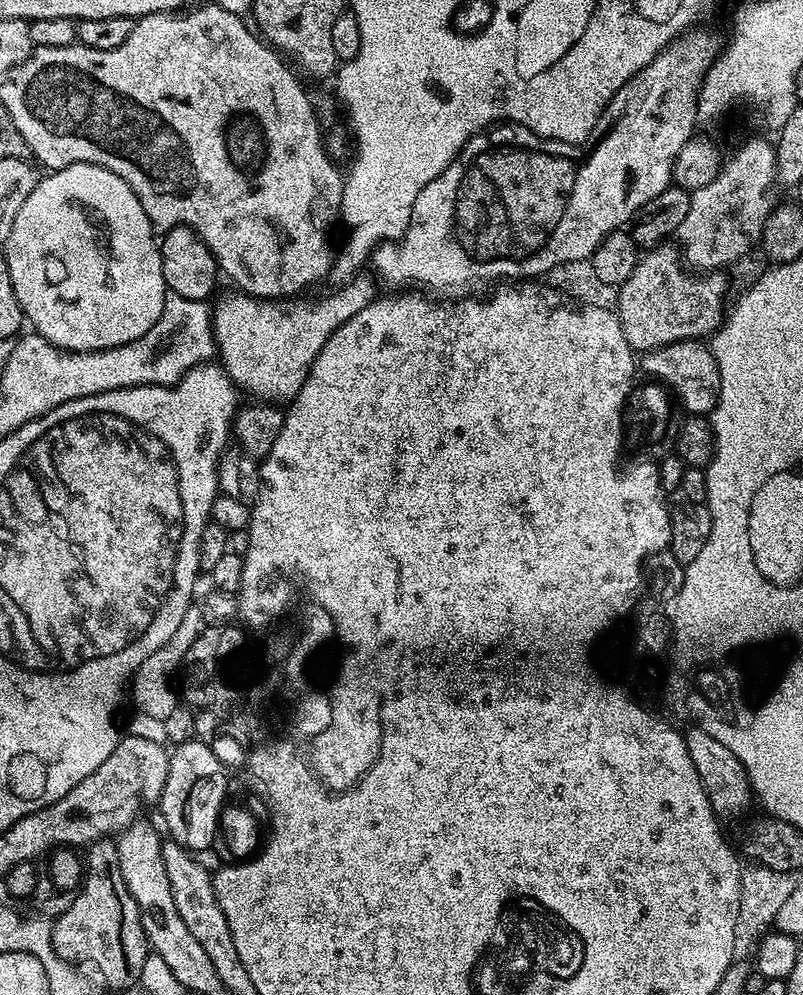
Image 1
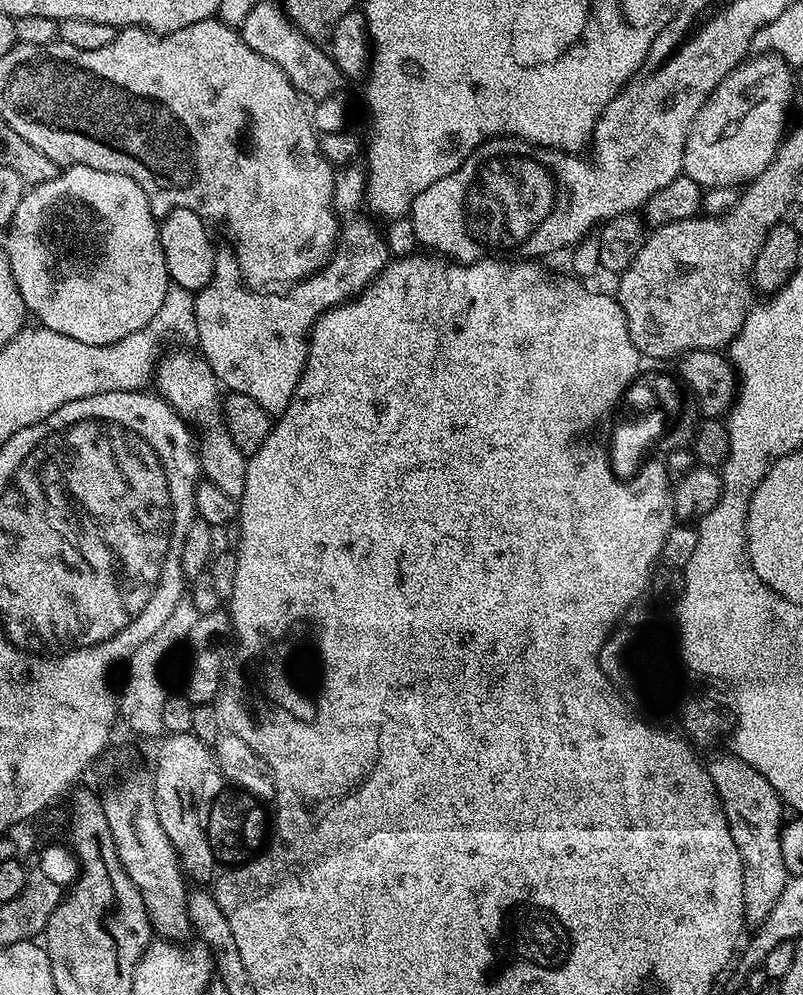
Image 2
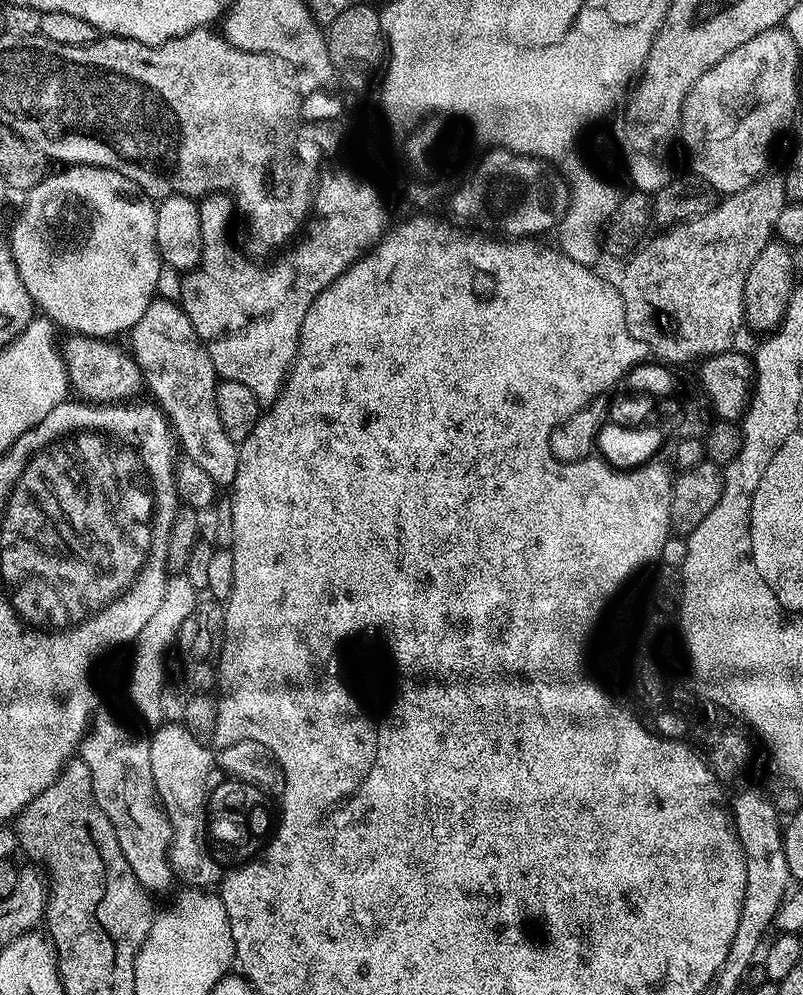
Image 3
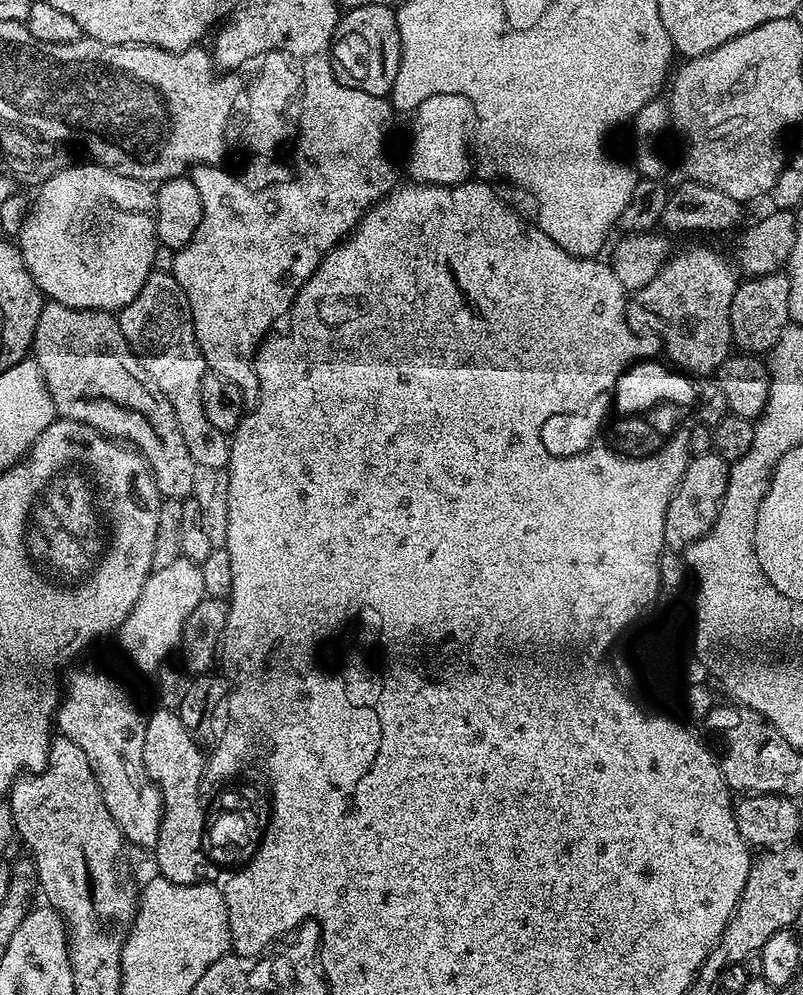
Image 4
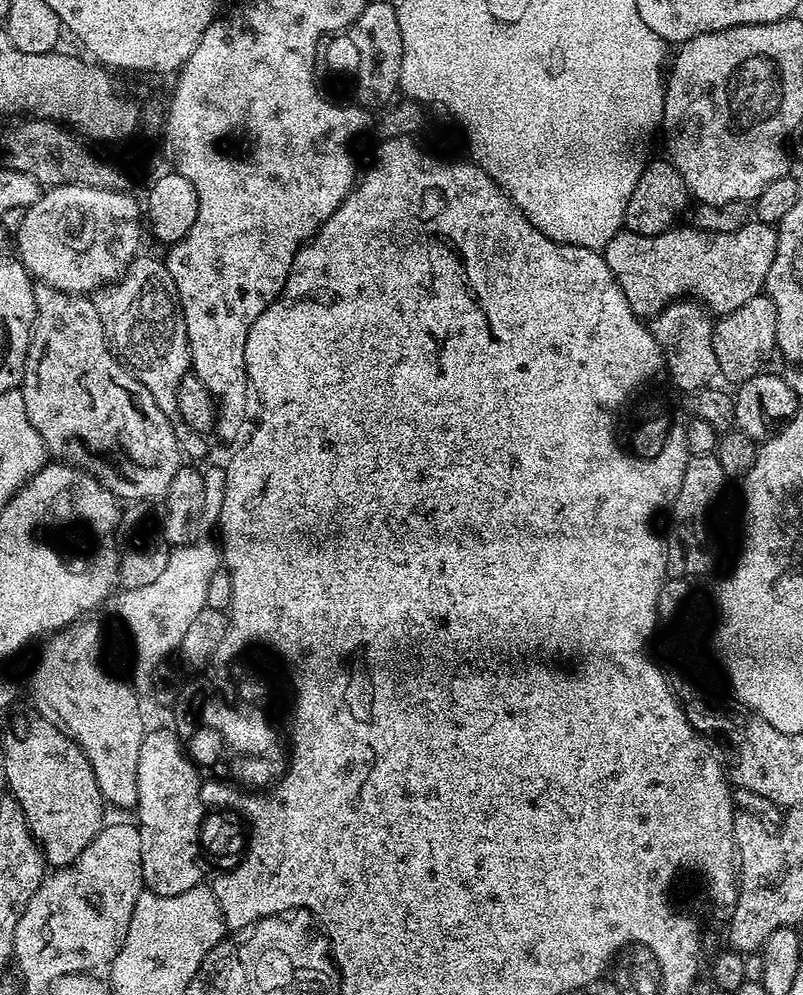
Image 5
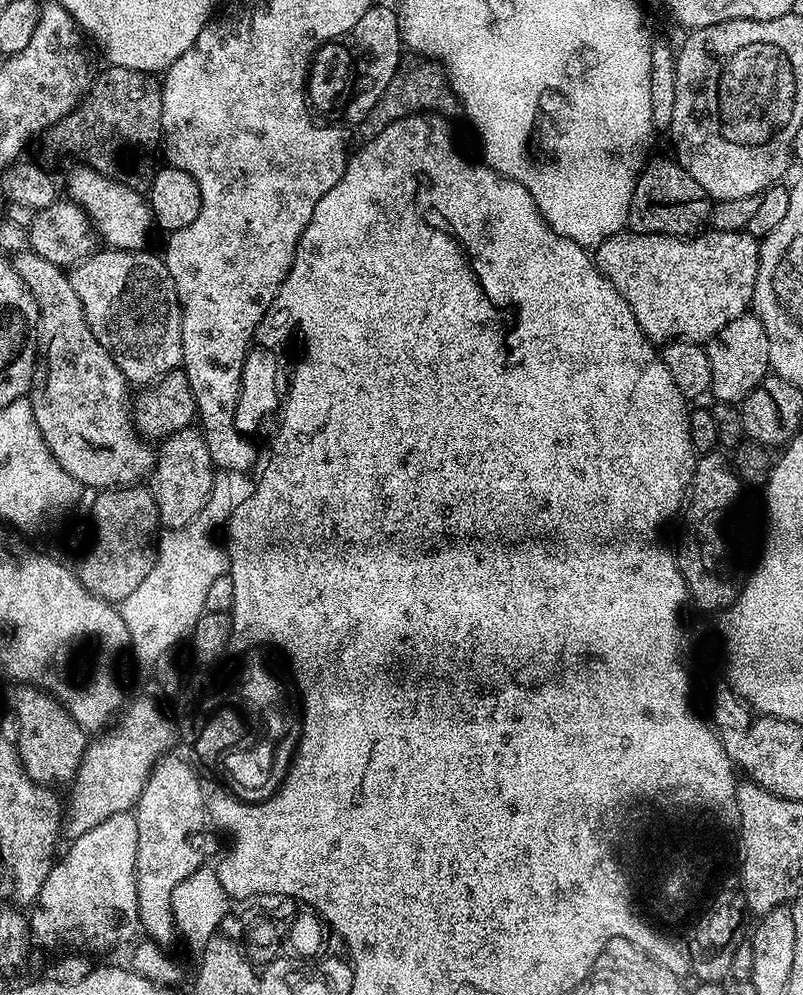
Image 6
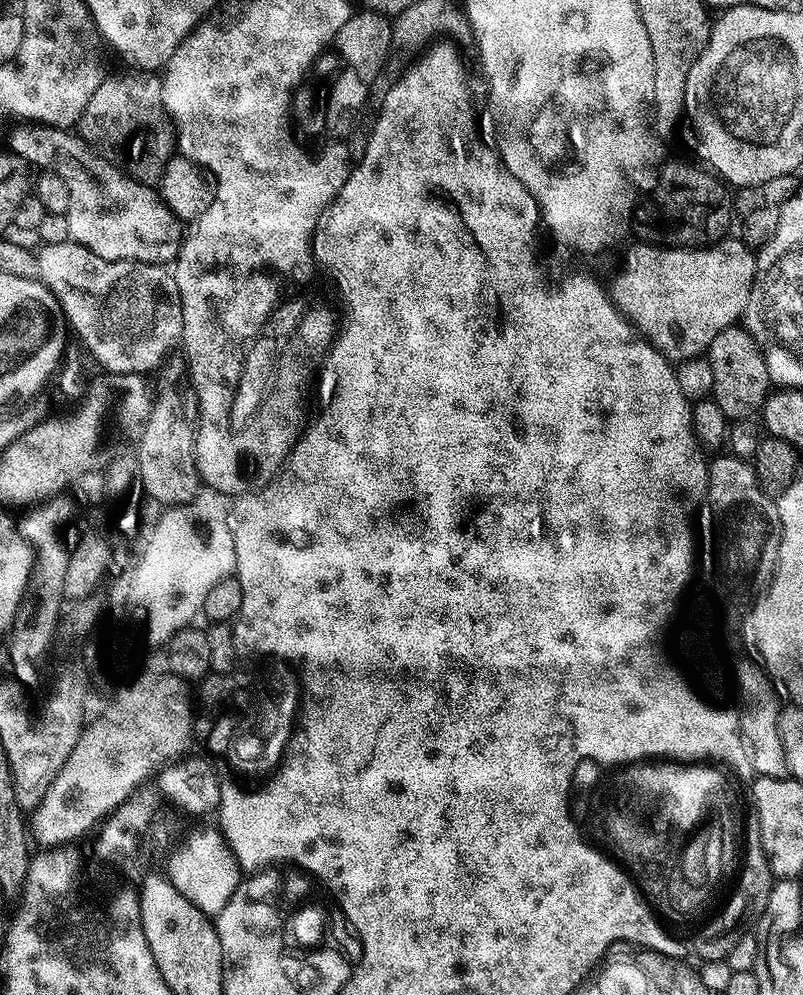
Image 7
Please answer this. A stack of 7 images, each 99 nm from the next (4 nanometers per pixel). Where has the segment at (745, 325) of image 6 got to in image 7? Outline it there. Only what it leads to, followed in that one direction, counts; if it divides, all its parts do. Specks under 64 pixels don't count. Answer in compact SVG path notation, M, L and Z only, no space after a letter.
M733 326L718 333L714 342L710 342L706 359L710 374L713 375L711 399L716 401L716 405L722 410L722 414L728 416L729 421L749 419L763 409L764 401L770 395L768 371L755 341L743 327Z

